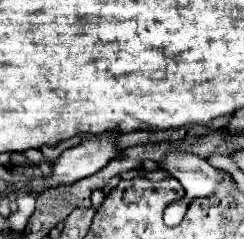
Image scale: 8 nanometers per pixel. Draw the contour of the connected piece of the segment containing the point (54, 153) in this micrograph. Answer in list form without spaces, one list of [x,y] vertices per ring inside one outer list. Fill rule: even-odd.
[[[74,136],[74,138],[67,139],[55,147],[44,145],[41,152],[48,161],[54,162],[64,150],[76,146],[78,142],[80,142],[80,136]]]

